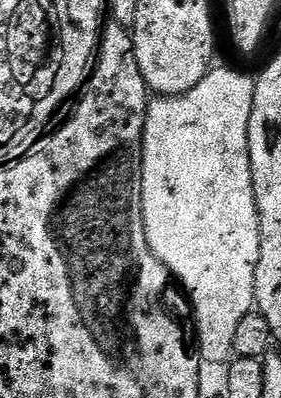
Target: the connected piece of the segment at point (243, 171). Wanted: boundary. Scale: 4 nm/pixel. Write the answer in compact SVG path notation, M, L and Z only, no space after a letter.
M215 67L189 92L175 97L159 95L147 106L143 132L145 239L156 259L185 290L197 326L200 358L211 365L226 362L234 354L237 327L256 308L255 268L261 231L249 159L249 115L253 115L255 83L256 78L247 73Z

